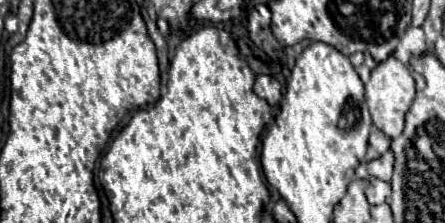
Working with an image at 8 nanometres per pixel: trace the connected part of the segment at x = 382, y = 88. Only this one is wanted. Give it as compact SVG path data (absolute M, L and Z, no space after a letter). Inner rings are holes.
M389 56L387 60L379 62L371 72L371 80L365 84L365 100L367 100L373 124L389 138L401 136L405 112L411 106L413 98L415 98L415 80L409 68L403 62L399 62L395 56Z

